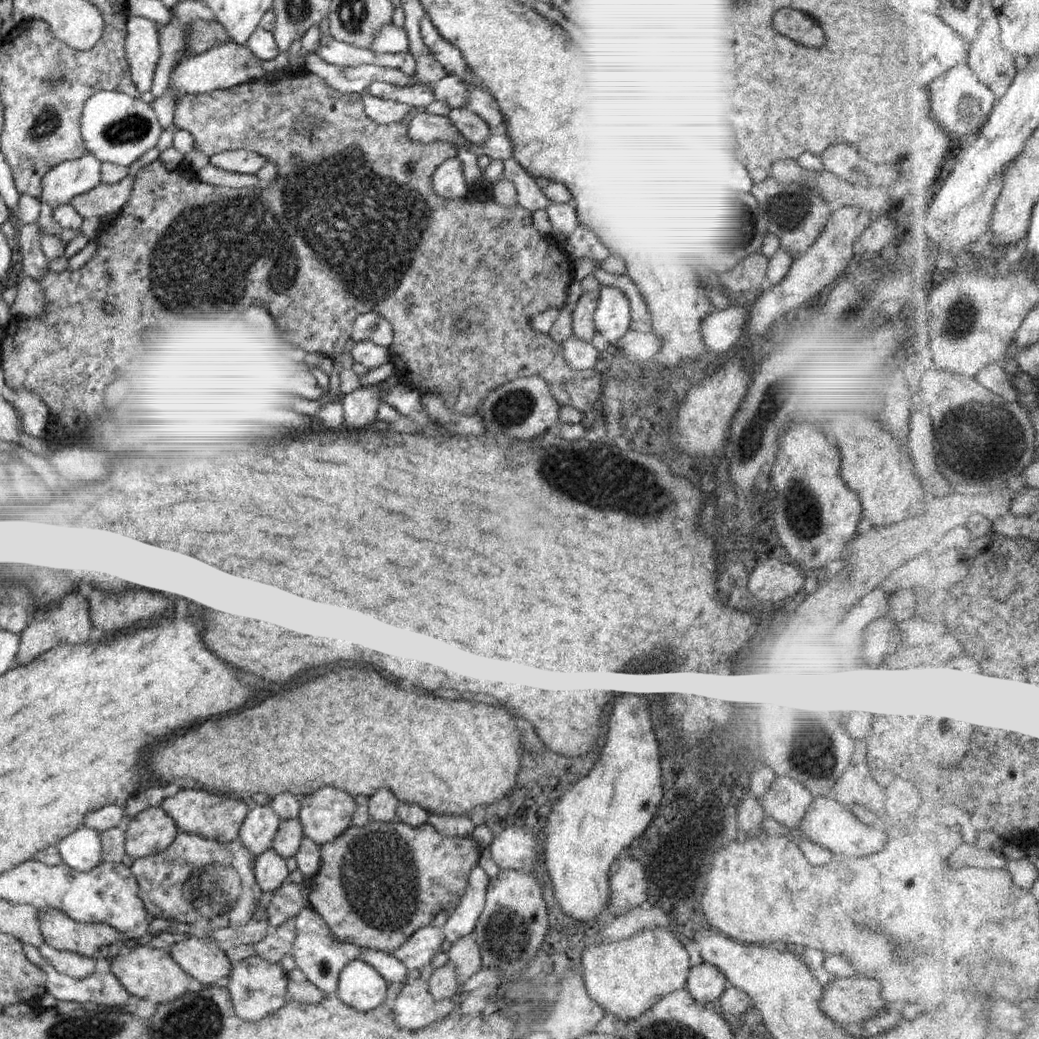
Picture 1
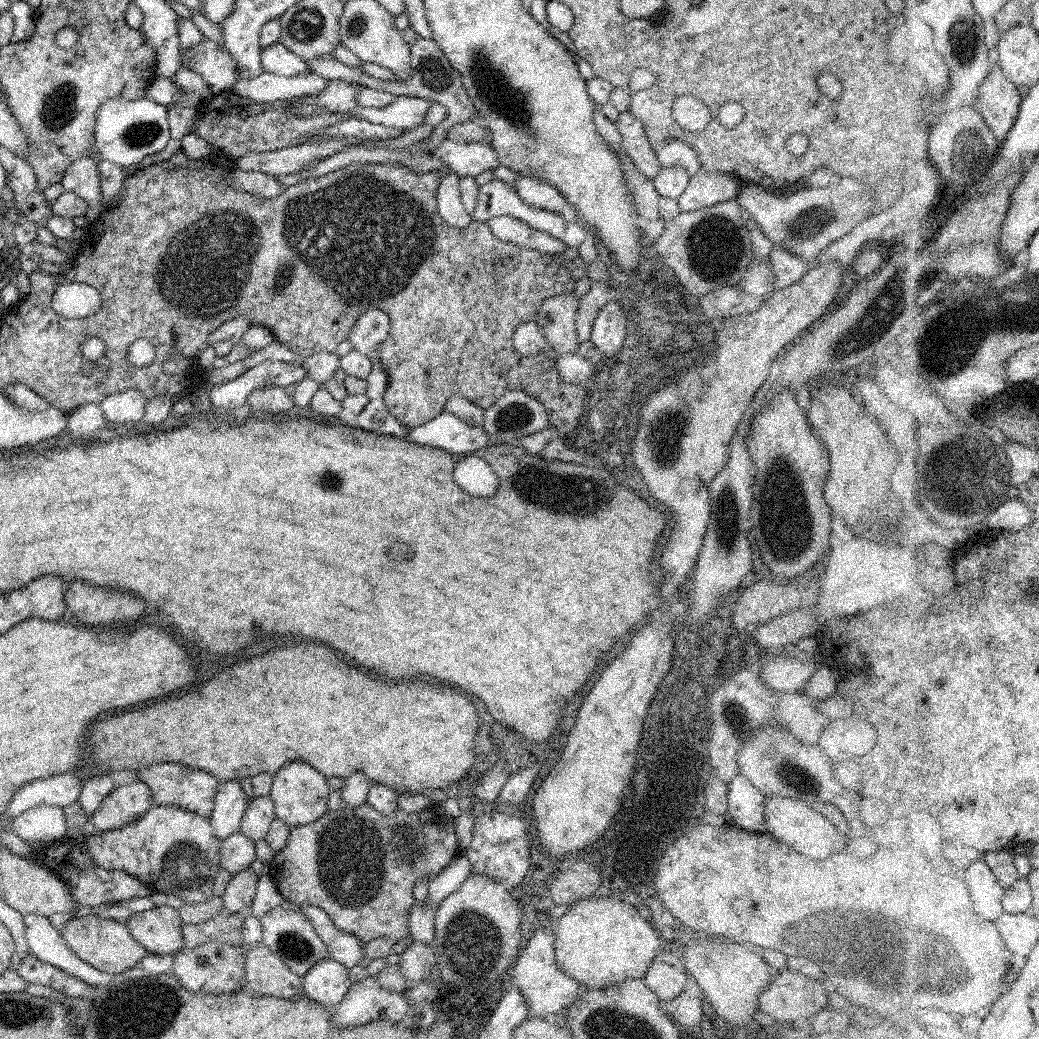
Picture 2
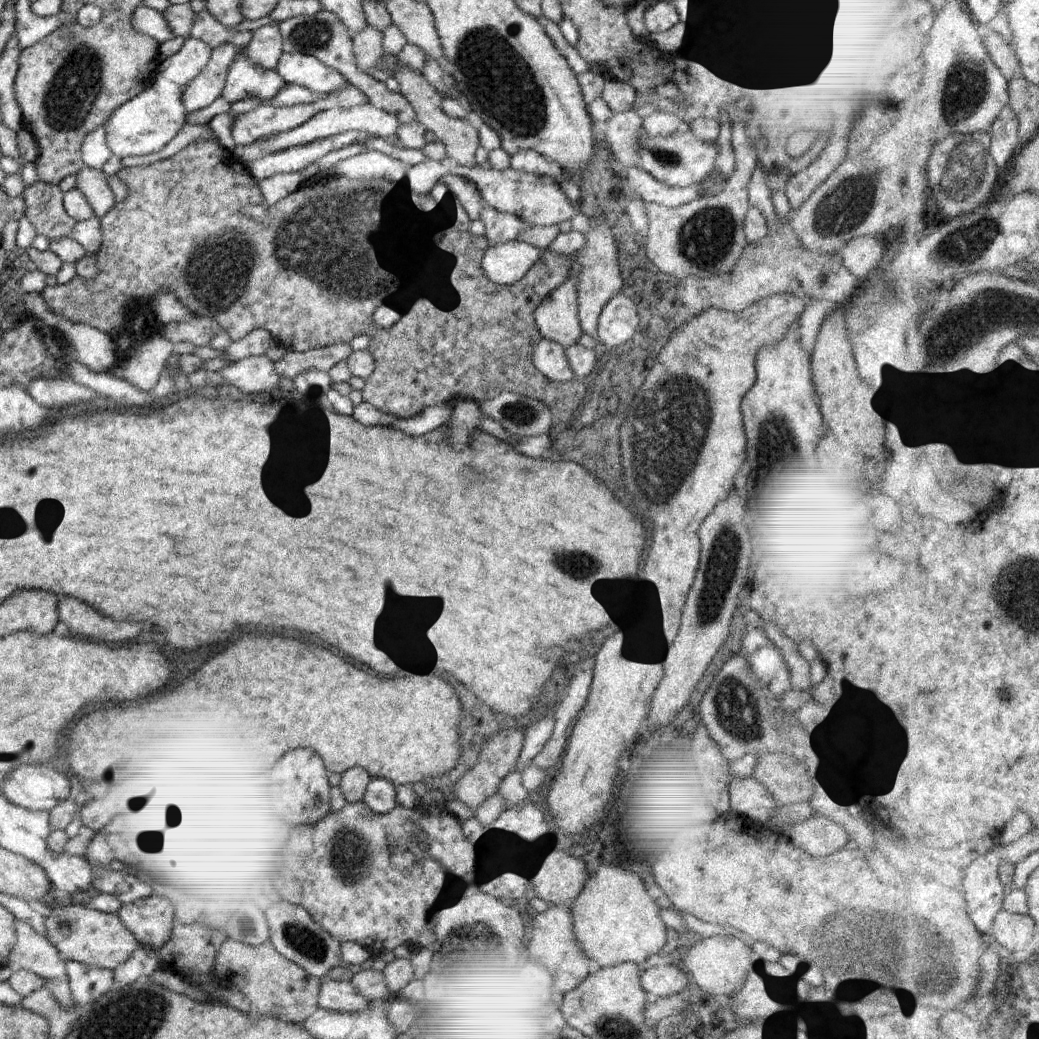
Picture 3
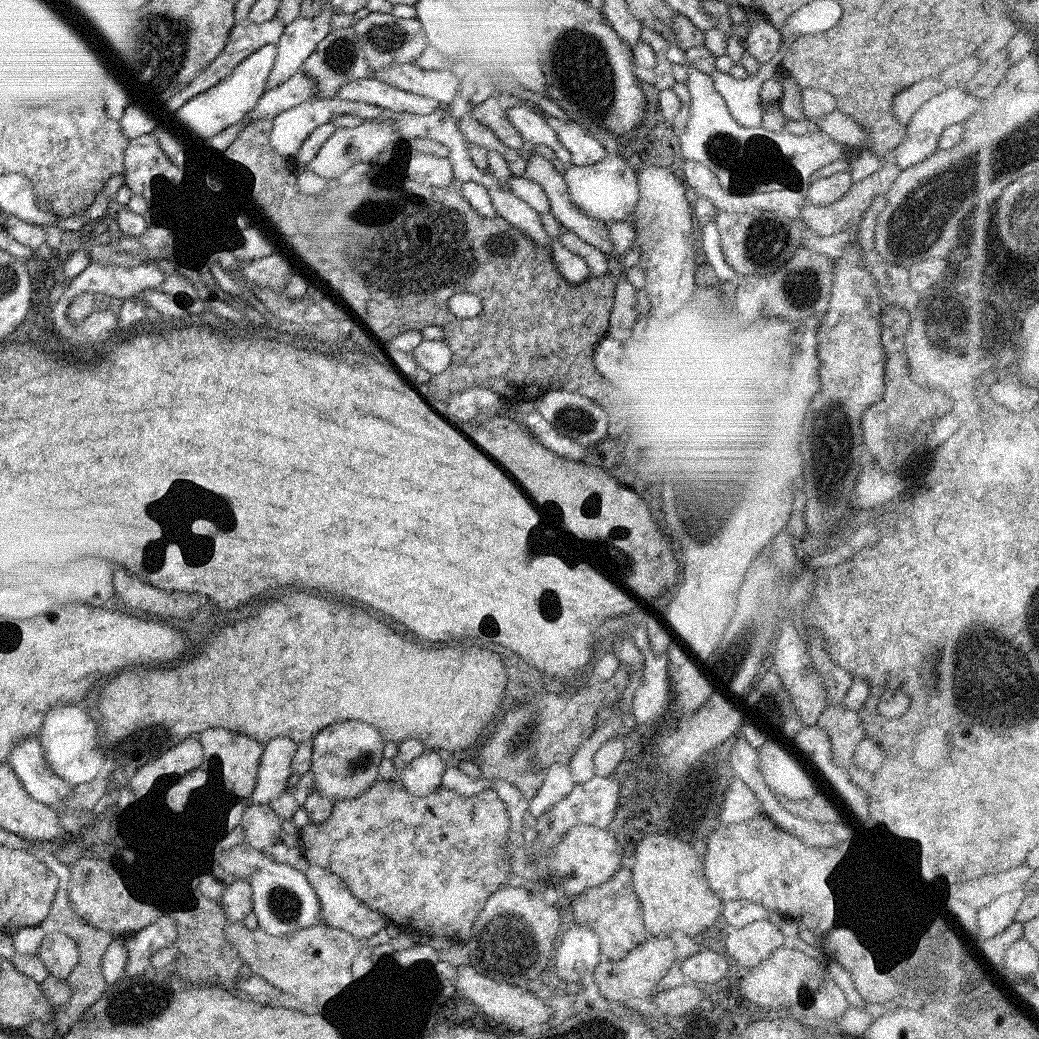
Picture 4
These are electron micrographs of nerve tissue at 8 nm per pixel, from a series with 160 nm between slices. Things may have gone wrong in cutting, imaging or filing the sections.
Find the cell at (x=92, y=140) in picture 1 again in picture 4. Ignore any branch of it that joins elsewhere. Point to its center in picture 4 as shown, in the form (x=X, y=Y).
(x=209, y=115)

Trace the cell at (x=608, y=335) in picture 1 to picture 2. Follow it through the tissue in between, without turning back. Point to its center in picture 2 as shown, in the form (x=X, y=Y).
(x=608, y=336)

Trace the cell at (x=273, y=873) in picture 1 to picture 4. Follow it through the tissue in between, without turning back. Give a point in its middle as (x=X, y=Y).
(x=262, y=827)

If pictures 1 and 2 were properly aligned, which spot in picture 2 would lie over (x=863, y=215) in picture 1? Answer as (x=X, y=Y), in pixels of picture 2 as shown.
(x=857, y=247)

